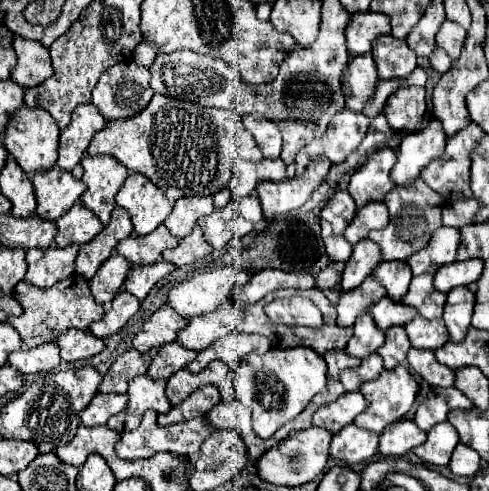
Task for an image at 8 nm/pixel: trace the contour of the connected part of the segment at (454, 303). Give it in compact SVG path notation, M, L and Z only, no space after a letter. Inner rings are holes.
M453 288L447 294L443 308L443 320L453 342L463 342L471 326L473 316L473 292L469 288Z

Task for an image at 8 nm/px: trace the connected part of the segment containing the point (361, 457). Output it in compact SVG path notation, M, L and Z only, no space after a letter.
M355 424L345 426L331 440L331 456L343 464L367 462L379 448L379 434L363 430Z

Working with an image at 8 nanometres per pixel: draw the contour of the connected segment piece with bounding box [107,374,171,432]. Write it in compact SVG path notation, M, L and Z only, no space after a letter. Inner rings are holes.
M147 374L137 376L129 384L129 404L125 412L119 412L117 416L107 420L107 426L115 432L127 432L137 428L137 424L143 420L143 414L147 410L155 410L159 414L169 412L171 404L165 396L165 380L151 380Z

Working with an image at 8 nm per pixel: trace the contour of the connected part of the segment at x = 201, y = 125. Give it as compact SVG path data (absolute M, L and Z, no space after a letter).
M155 94L139 116L107 122L103 132L93 136L87 154L113 156L129 172L141 172L165 192L171 204L185 196L213 196L225 188L231 180L231 168L239 158L249 162L263 160L251 132L245 130L241 118L233 116L233 112L173 100L161 94Z

